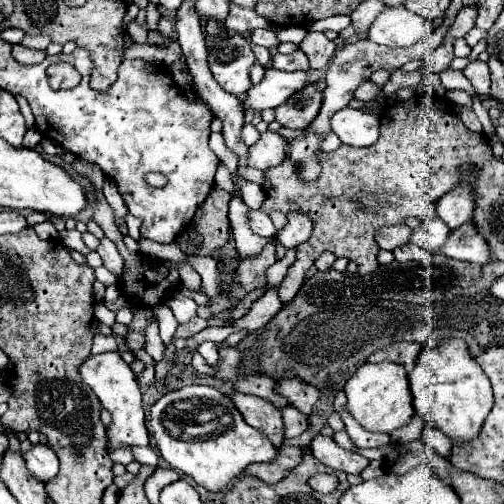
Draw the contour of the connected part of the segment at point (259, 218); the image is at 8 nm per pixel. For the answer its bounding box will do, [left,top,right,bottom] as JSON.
[249,210,277,238]

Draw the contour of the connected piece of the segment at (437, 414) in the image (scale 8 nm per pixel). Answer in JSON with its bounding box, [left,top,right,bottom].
[409,340,493,444]

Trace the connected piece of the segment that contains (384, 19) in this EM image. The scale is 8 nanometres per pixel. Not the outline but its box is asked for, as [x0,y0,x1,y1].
[369,6,431,48]

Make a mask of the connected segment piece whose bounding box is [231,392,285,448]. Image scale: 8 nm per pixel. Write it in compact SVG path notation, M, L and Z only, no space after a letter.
M233 394L231 400L243 414L245 422L257 430L261 430L275 448L281 448L285 440L285 428L283 428L283 416L281 410L277 410L269 400L247 396L247 394Z

